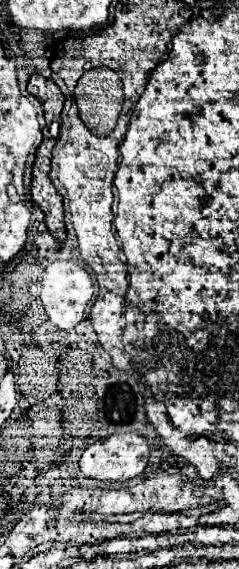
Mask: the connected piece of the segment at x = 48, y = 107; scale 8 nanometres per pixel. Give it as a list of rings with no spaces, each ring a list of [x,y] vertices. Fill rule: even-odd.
[[[31,76],[27,90],[43,104],[45,108],[45,120],[47,124],[51,122],[61,122],[61,108],[63,108],[63,92],[59,86],[55,86],[51,80],[43,76]]]

